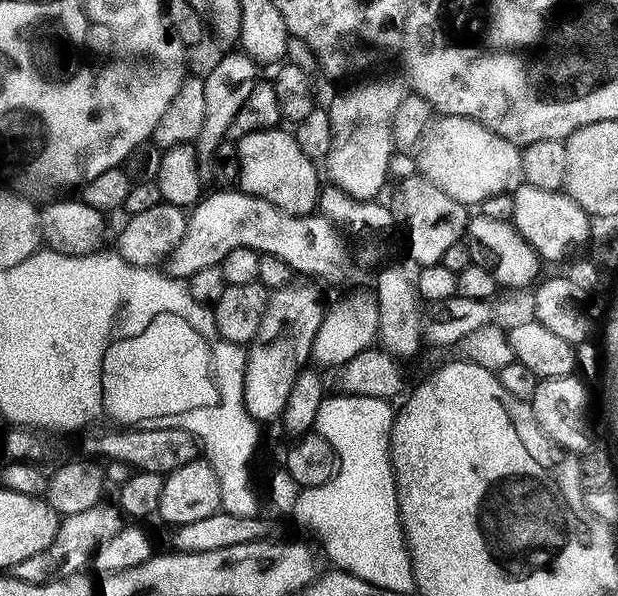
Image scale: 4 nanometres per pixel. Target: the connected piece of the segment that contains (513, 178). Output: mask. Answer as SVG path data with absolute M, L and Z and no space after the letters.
M461 116L437 119L430 137L423 145L423 152L424 177L434 182L438 190L446 190L450 198L465 206L479 206L494 194L515 193L524 183L521 149L476 120L467 120Z

